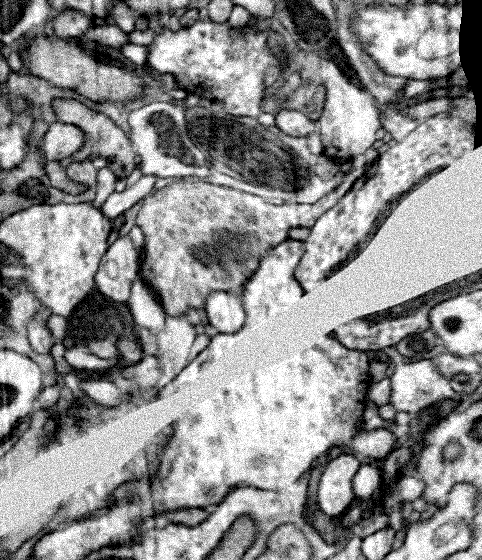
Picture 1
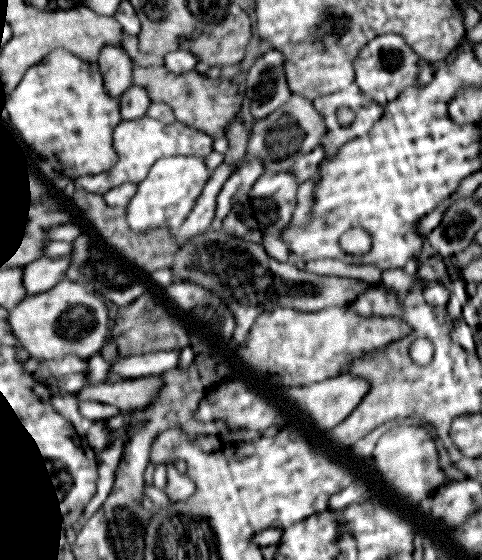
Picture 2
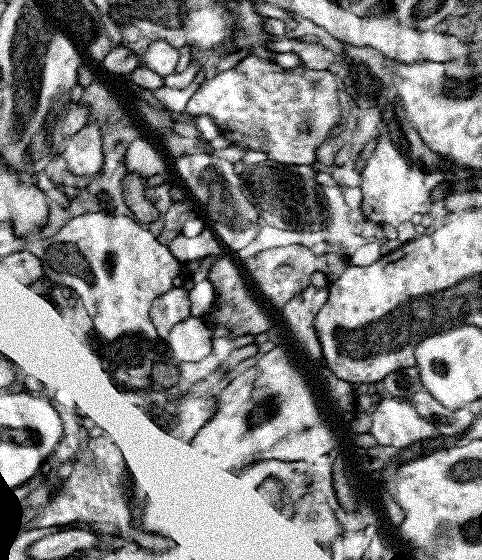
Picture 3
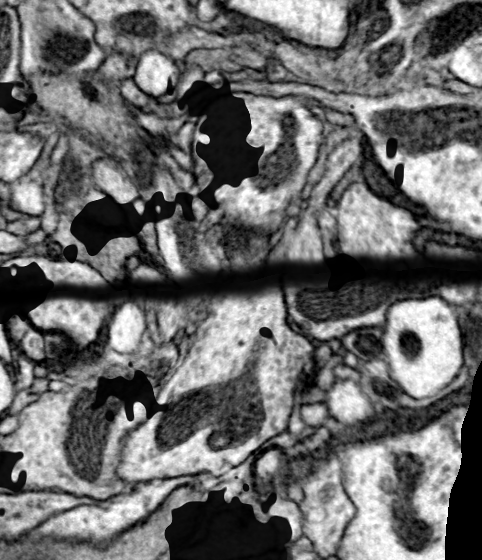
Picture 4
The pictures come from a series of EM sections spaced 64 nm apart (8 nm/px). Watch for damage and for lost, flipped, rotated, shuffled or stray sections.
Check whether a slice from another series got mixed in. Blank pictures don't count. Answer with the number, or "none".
2

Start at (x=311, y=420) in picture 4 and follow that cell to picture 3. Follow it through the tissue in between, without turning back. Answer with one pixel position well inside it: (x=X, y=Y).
(x=365, y=441)

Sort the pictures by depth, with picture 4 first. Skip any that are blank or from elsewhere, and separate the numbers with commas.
4, 3, 1

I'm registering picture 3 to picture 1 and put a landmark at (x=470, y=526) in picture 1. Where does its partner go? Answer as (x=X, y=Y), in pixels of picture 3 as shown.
(x=451, y=559)

